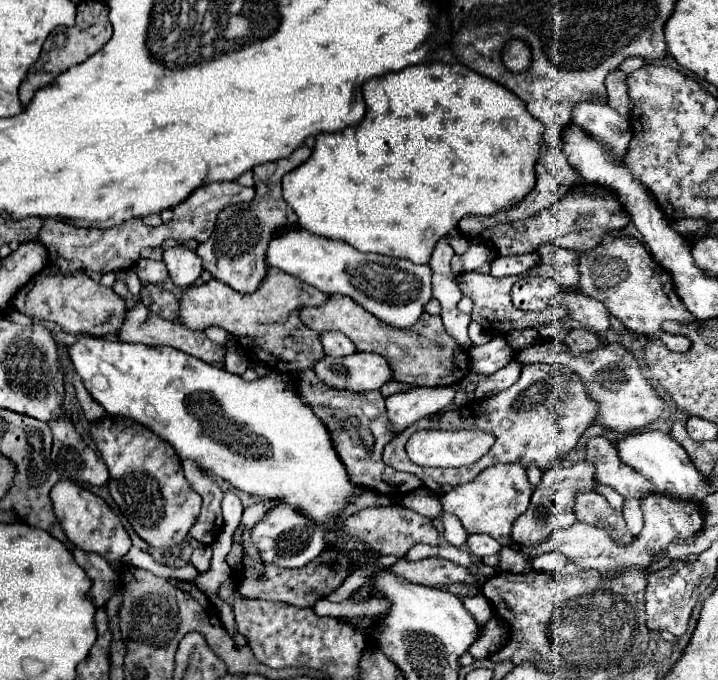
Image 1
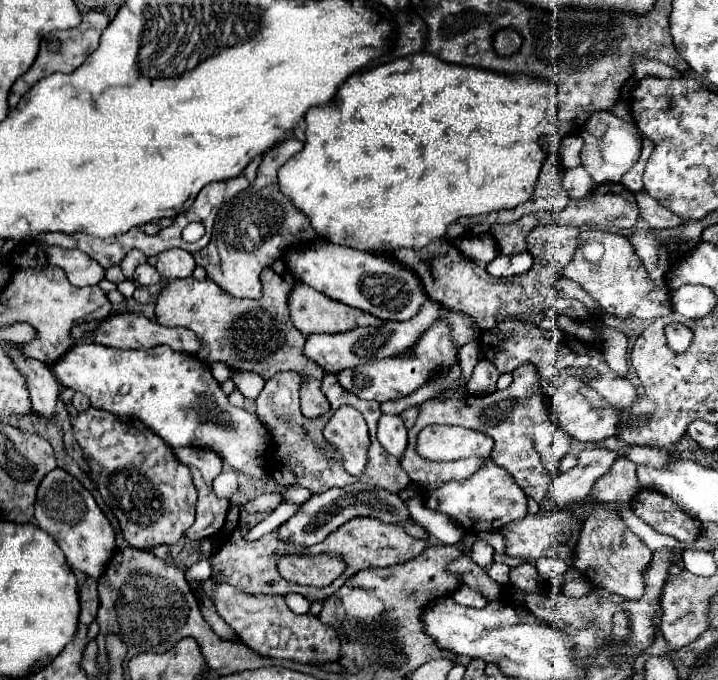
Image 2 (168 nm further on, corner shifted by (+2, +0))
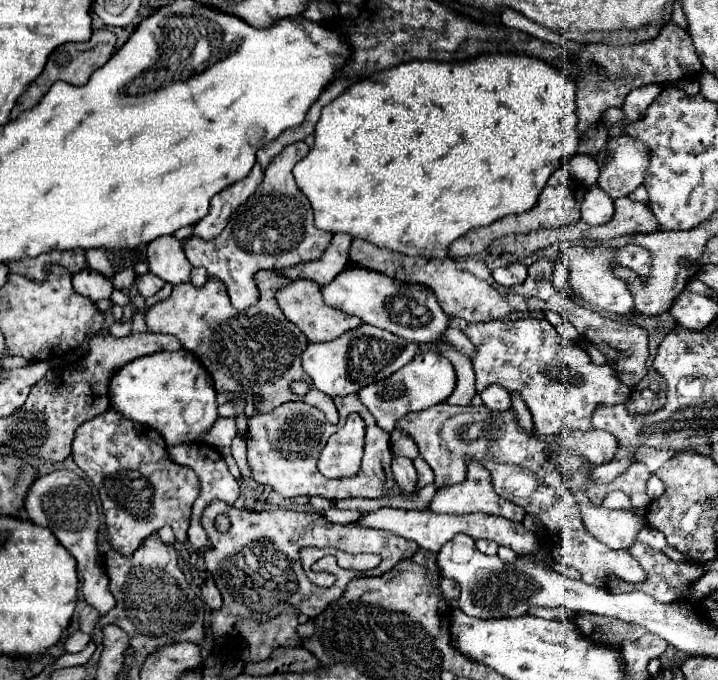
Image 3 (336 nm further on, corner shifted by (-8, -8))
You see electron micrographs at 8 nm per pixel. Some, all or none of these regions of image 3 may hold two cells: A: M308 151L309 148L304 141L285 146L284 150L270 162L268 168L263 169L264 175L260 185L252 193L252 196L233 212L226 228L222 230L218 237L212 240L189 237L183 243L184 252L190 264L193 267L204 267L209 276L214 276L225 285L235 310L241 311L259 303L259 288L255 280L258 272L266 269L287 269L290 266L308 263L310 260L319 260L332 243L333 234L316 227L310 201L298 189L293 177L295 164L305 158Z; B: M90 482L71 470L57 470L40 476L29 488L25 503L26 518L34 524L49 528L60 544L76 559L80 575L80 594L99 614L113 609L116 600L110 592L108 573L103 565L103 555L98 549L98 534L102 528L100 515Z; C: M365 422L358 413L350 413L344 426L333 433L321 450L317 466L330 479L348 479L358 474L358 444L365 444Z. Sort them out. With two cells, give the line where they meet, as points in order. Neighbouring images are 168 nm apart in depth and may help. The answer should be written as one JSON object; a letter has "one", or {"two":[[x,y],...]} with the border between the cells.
{"A":"one","B":"one","C":"one"}

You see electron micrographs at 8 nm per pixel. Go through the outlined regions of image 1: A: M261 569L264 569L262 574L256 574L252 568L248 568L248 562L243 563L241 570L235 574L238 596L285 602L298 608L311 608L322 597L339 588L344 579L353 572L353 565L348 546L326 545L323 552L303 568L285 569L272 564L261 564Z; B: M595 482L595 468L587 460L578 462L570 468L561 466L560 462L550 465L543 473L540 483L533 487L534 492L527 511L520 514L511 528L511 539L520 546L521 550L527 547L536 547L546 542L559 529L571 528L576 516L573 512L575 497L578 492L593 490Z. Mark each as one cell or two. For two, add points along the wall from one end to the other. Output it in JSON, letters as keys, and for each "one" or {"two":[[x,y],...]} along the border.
{"A":"one","B":"one"}

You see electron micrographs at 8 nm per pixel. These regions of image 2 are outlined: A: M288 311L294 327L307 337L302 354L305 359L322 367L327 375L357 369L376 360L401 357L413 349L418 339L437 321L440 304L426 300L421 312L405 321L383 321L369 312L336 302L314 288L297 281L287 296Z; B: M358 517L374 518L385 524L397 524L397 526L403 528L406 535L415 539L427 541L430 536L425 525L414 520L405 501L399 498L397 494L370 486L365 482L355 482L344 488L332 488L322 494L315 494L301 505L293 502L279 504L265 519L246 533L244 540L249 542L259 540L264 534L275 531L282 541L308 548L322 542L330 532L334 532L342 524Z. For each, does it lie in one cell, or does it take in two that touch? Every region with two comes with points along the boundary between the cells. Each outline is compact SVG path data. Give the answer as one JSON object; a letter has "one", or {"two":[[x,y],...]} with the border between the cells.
{"A":{"two":[[383,321],[376,326],[359,325],[336,333],[312,333],[307,337]]},"B":{"two":[[301,505],[293,515],[274,530]]}}

